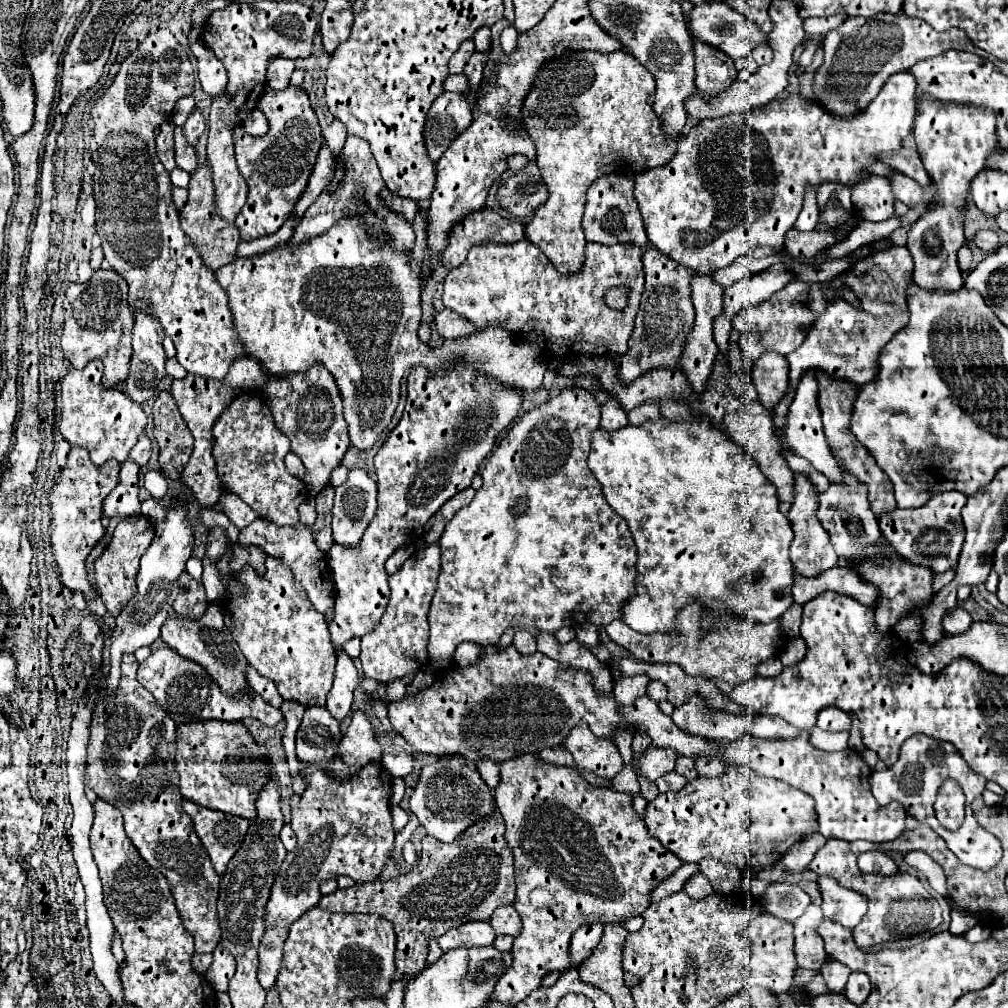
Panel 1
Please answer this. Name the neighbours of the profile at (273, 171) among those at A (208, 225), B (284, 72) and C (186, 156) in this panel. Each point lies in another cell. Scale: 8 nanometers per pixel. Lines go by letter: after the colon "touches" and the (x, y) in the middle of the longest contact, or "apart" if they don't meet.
A: touches (238, 231)
B: touches (277, 89)
C: apart

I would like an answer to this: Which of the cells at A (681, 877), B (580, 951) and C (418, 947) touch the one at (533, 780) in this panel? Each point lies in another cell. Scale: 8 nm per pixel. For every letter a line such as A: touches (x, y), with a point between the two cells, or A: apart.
A: touches (663, 881)
B: touches (573, 933)
C: touches (510, 849)

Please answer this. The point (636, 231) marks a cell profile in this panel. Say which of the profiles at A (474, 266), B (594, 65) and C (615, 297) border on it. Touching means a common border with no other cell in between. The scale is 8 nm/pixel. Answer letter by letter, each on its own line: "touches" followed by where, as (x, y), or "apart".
A: touches (617, 243)
B: touches (585, 197)
C: apart

